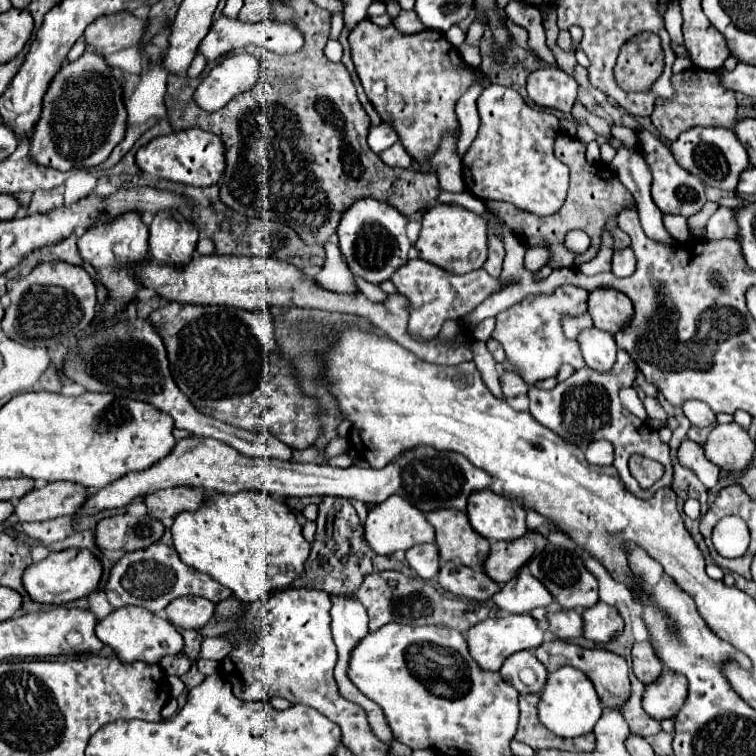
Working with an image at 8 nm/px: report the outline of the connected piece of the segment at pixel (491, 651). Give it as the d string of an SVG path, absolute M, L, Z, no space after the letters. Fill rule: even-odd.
M508 615L508 617L496 617L478 623L466 633L466 641L472 657L480 663L482 669L498 671L504 659L510 657L512 653L540 647L540 643L544 641L544 631L538 627L538 621L532 615Z

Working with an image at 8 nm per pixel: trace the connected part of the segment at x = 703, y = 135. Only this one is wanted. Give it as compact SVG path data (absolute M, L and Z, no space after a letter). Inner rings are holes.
M692 127L670 143L670 151L680 163L680 167L700 177L706 185L724 191L734 191L740 173L750 165L748 153L744 145L738 141L736 133L732 129L722 127Z

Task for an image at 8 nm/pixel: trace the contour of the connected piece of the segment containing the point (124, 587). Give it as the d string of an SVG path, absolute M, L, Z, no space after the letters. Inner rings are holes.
M152 543L146 549L126 553L112 569L108 585L106 585L106 597L114 609L126 607L126 605L136 605L144 607L152 613L162 613L174 599L182 595L198 595L206 597L214 603L220 603L232 595L228 587L222 587L216 583L212 577L188 567L182 563L174 547L168 547L164 543Z

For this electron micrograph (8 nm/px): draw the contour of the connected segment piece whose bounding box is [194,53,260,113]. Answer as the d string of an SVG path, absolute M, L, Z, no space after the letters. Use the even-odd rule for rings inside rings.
M242 53L224 59L201 82L194 100L202 109L217 111L236 95L252 89L260 81L260 61L254 55Z

